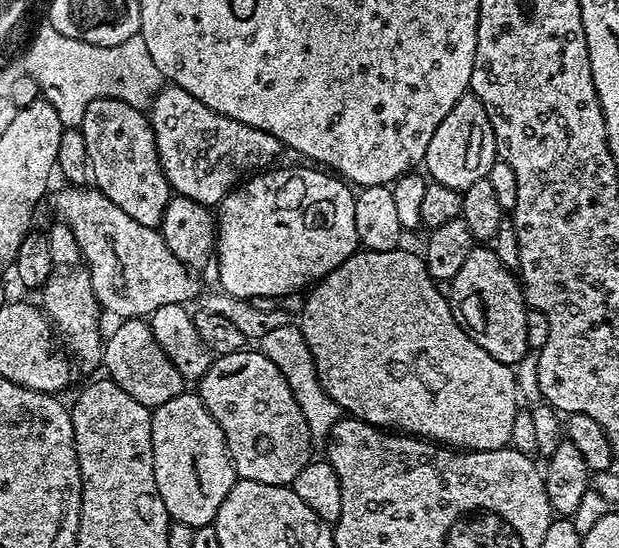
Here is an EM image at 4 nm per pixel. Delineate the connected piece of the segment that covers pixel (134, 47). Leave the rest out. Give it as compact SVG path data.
M44 26L37 30L22 68L40 87L40 96L57 110L65 129L79 129L86 106L98 98L114 98L144 110L162 87L158 66L154 66L146 42L138 34L126 38L126 42L118 42L118 46L94 46L78 38L66 38L66 34Z

